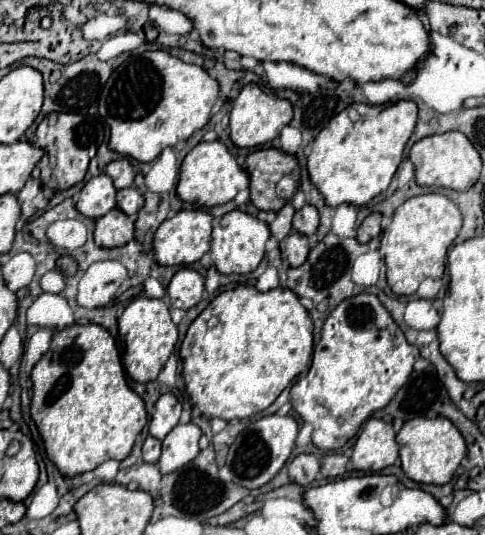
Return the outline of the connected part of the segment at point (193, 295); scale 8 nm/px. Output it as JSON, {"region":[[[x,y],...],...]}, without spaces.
{"region":[[[180,269],[170,285],[168,285],[168,299],[174,309],[190,309],[194,307],[204,293],[204,279],[194,269]]]}

